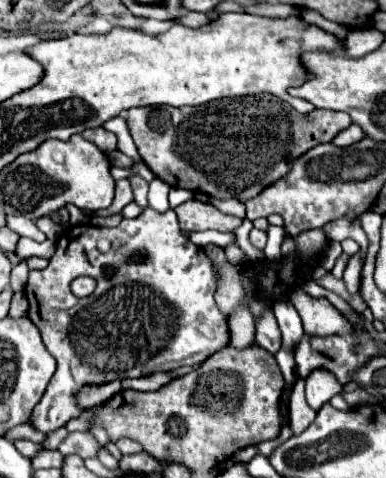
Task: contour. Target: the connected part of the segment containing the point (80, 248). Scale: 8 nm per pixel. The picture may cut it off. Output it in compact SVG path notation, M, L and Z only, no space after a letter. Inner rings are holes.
M146 206L138 218L122 220L116 228L76 226L76 238L58 240L56 252L44 270L30 270L24 290L30 304L28 318L36 324L46 350L58 362L42 400L30 416L34 428L48 434L62 428L70 418L80 416L82 410L76 404L76 392L84 384L102 384L116 378L138 378L182 366L196 366L218 352L230 340L230 332L226 316L214 302L214 288L216 274L210 258L180 232L174 210L158 212ZM100 238L110 240L110 250L100 252L96 248L96 240ZM140 252L144 252L144 258L136 260ZM78 276L92 276L98 282L94 294L88 298L76 298L70 290L72 280Z

